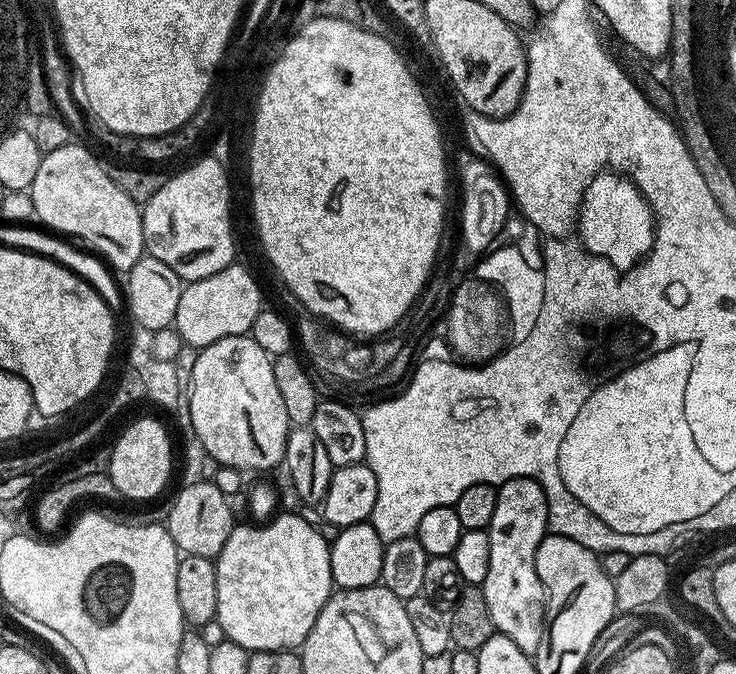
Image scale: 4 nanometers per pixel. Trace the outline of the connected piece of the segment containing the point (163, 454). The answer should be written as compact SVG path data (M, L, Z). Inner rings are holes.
M136 420L111 445L112 457L107 471L117 493L128 500L152 500L172 476L172 440L156 420Z

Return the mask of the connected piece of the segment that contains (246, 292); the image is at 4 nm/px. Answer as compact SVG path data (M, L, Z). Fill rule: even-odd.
M233 262L229 268L218 270L218 274L210 274L210 278L185 283L182 298L178 298L174 329L183 343L199 350L218 342L218 338L251 333L254 318L261 310L259 282L240 262Z

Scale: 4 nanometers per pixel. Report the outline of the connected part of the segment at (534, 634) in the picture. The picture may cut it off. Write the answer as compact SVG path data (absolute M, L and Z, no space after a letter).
M525 476L507 480L497 487L496 493L498 494L498 506L494 506L494 518L488 523L486 529L490 538L490 570L486 570L486 578L482 585L486 610L490 612L495 631L510 638L510 642L515 642L518 650L535 654L540 640L544 637L546 597L536 569L536 551L549 531L546 494L537 480L531 480Z

